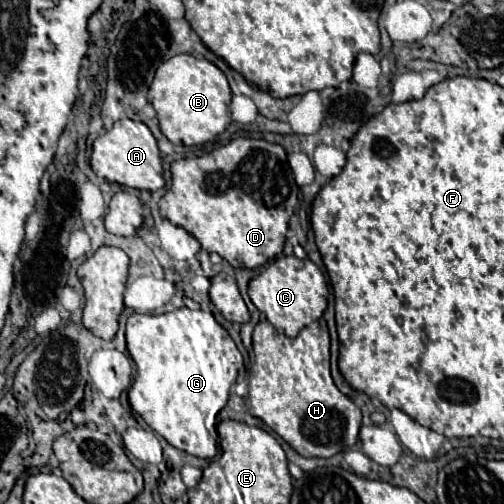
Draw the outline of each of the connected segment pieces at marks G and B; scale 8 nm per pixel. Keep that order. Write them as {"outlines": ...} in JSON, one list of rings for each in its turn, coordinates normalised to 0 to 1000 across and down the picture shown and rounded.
{"outlines":[[[[357,609],[321,625],[262,621],[250,641],[250,681],[274,736],[254,776],[262,812],[282,823],[282,831],[349,891],[361,891],[401,911],[435,911],[429,875],[431,825],[448,804],[456,768],[468,756],[472,732],[484,720],[480,700],[472,696],[452,657],[425,633],[417,617]]],[[[349,109],[325,121],[298,169],[294,200],[310,216],[317,260],[345,288],[401,288],[437,268],[456,244],[456,208],[460,181],[448,161],[448,149],[413,117],[385,109]]]]}

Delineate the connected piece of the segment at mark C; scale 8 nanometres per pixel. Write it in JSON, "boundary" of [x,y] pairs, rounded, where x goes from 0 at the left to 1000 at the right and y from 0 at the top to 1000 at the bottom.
{"boundary":[[[560,506],[536,518],[500,558],[492,585],[508,613],[516,617],[520,633],[532,633],[552,661],[567,669],[587,669],[595,653],[631,637],[647,613],[651,565],[639,538],[615,514],[591,514],[583,506]]]}

